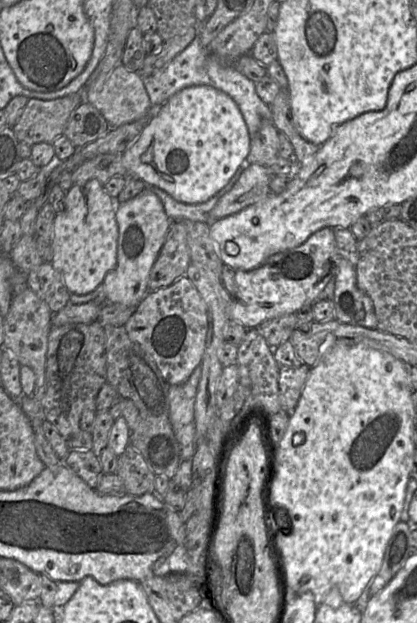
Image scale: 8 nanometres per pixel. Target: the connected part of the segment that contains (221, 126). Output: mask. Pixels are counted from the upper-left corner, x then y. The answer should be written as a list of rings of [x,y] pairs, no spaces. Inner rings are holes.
[[[208,85],[183,88],[150,116],[140,135],[122,155],[128,178],[138,178],[158,187],[185,204],[208,201],[217,194],[247,160],[251,138],[235,101],[223,91]]]

